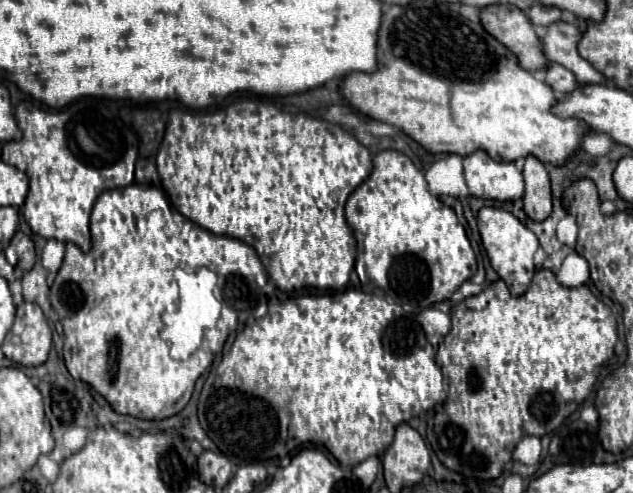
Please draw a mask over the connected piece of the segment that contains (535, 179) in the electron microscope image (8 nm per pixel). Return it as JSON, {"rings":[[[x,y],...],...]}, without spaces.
{"rings":[[[525,157],[525,195],[523,195],[523,209],[533,221],[543,221],[551,213],[551,187],[549,187],[549,173],[545,165],[533,157]]]}

